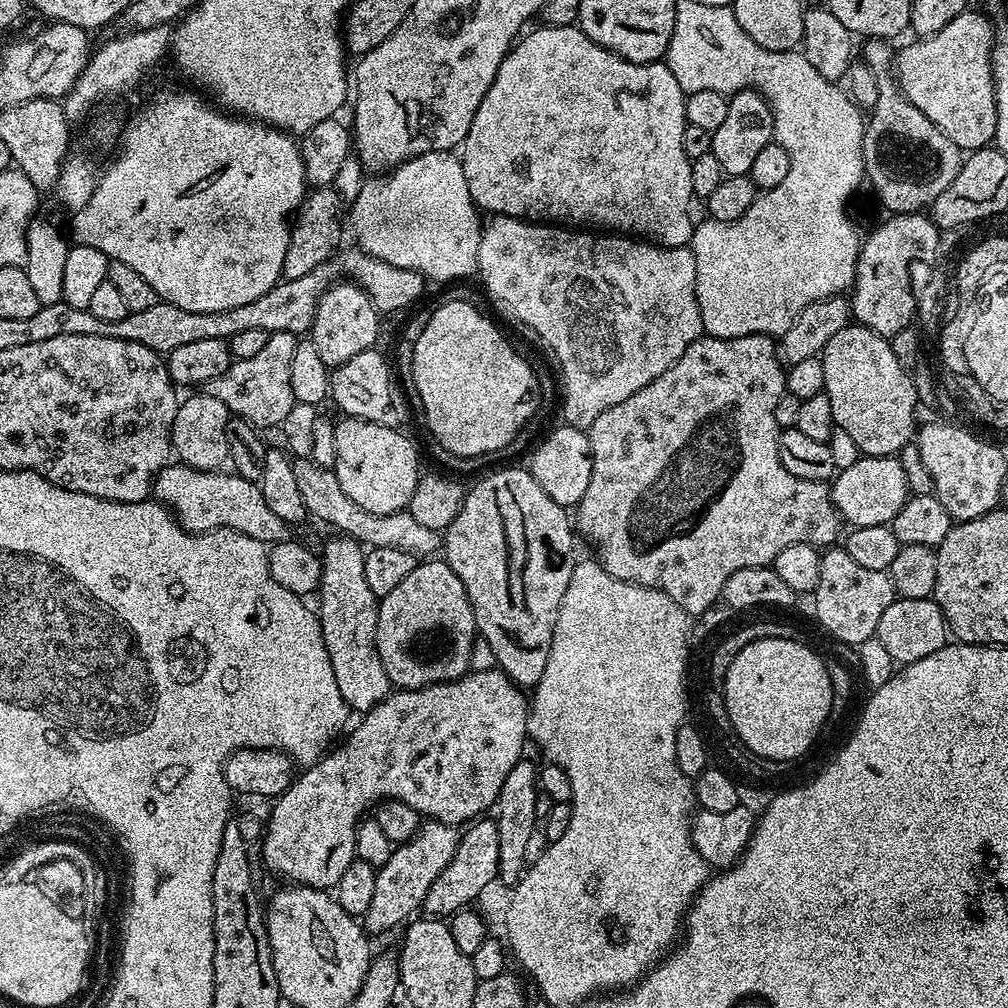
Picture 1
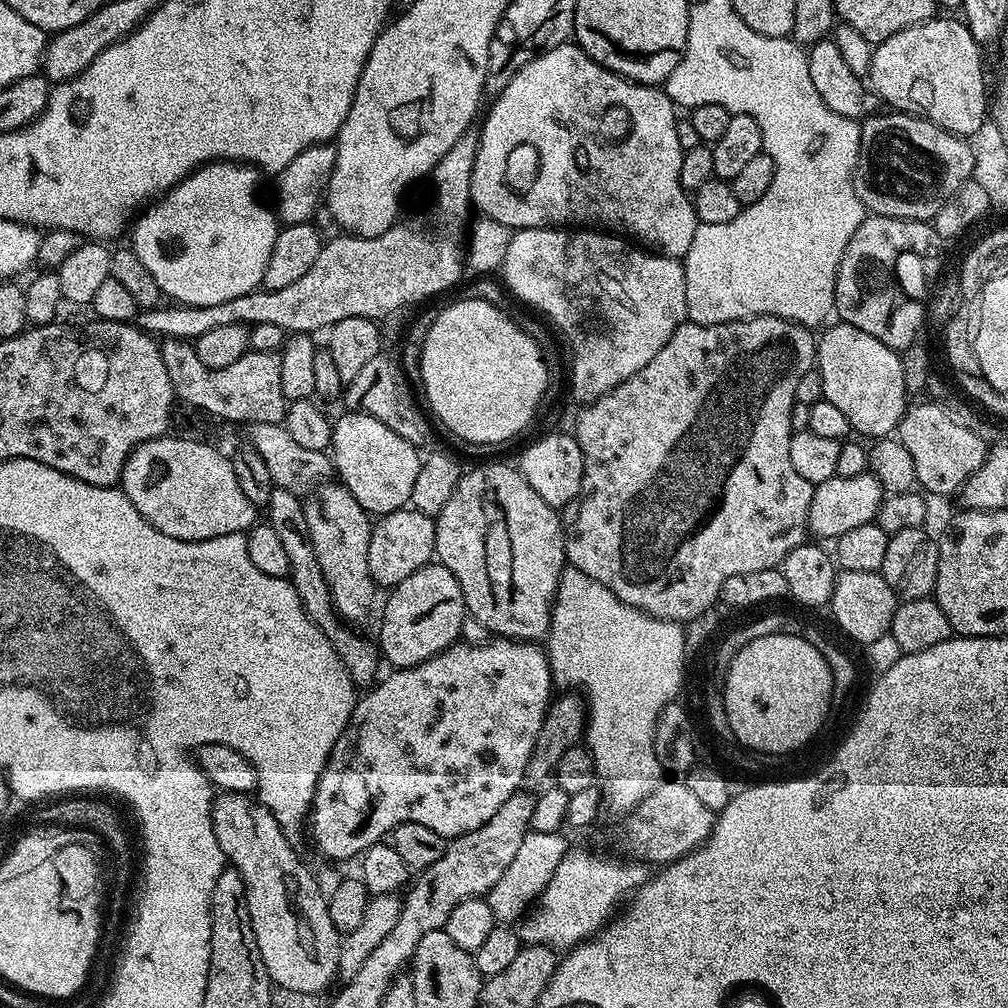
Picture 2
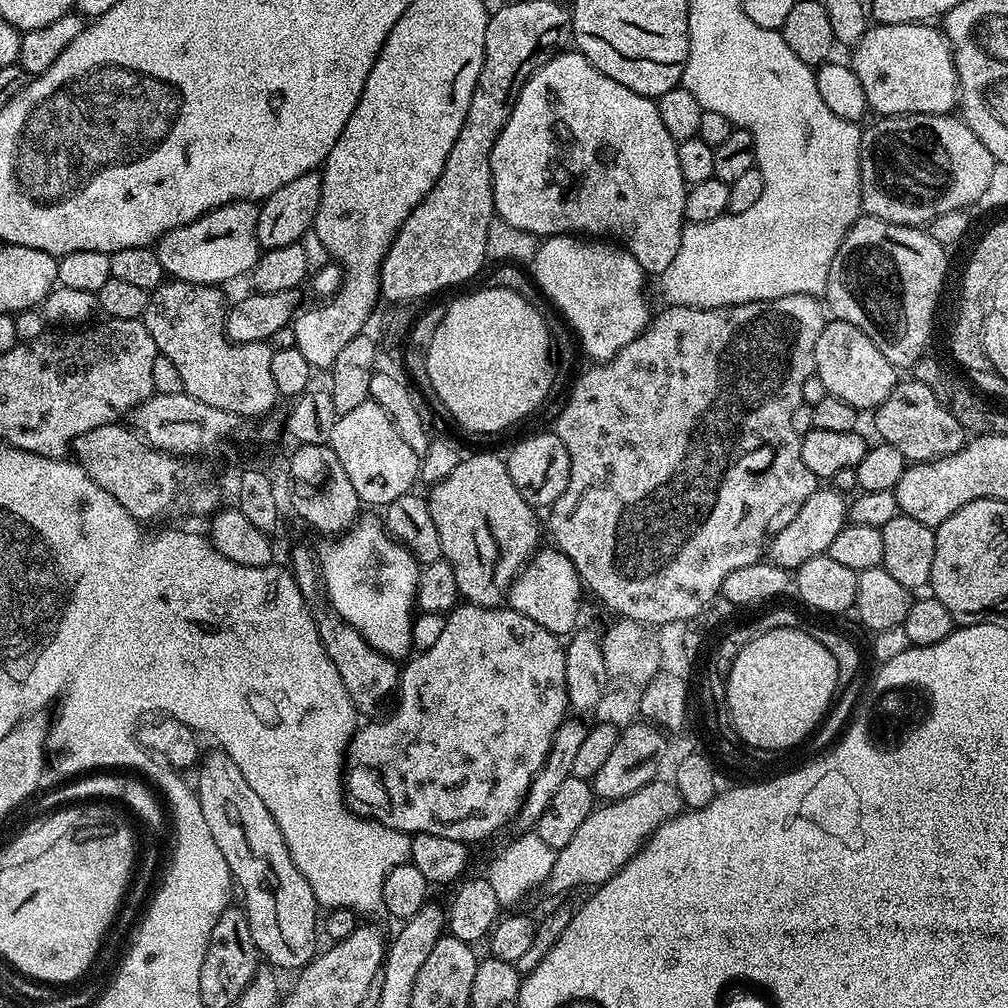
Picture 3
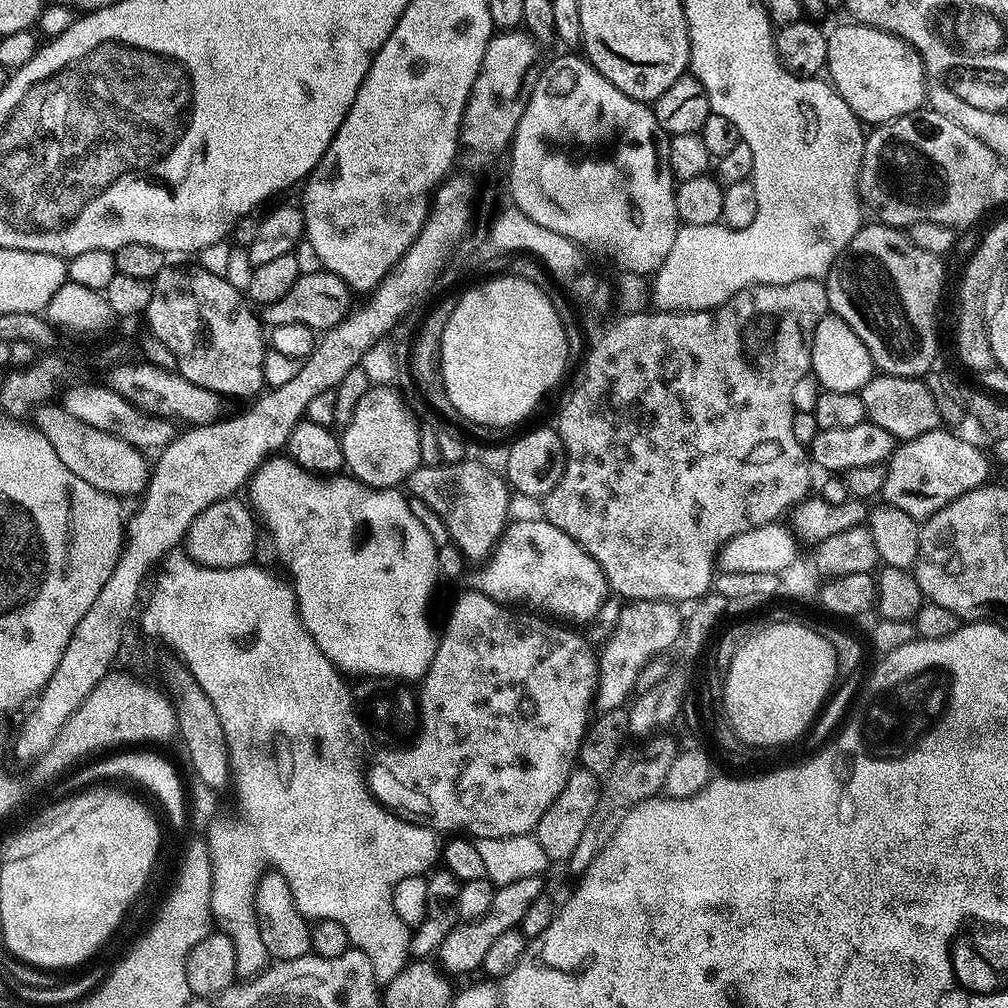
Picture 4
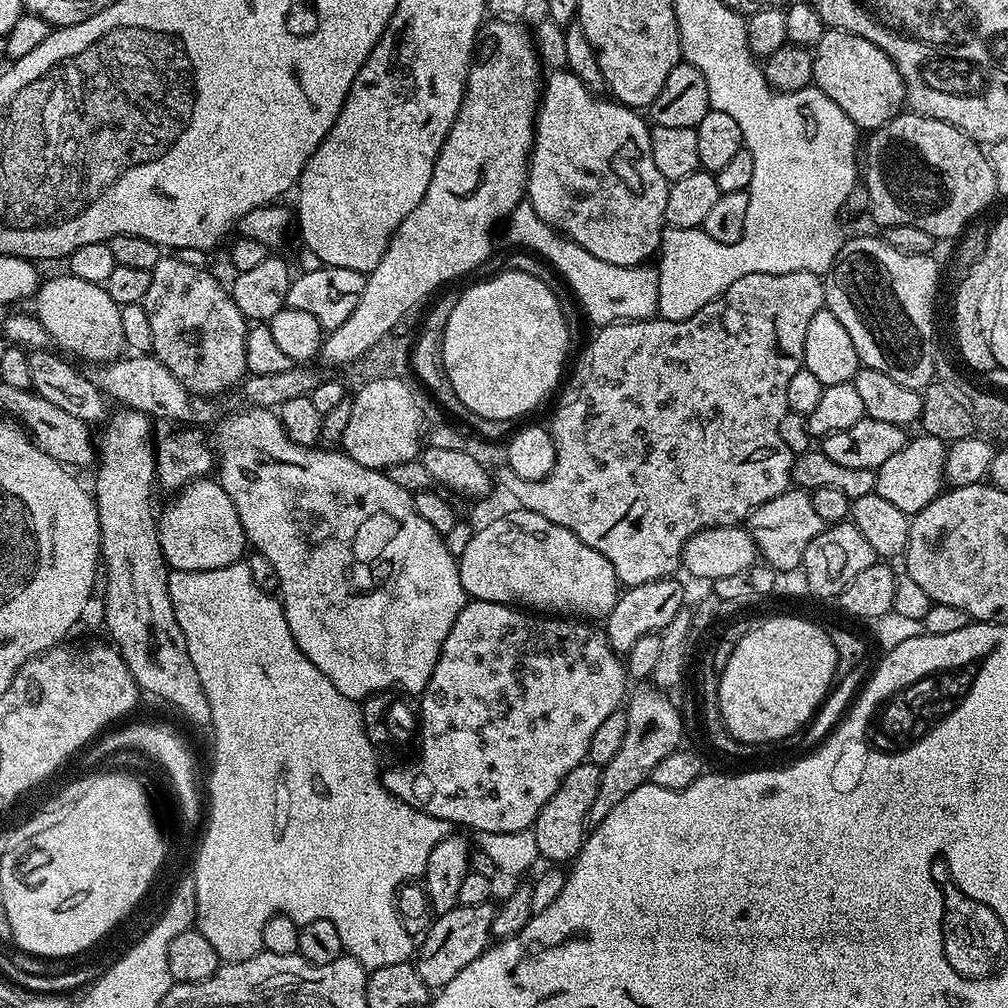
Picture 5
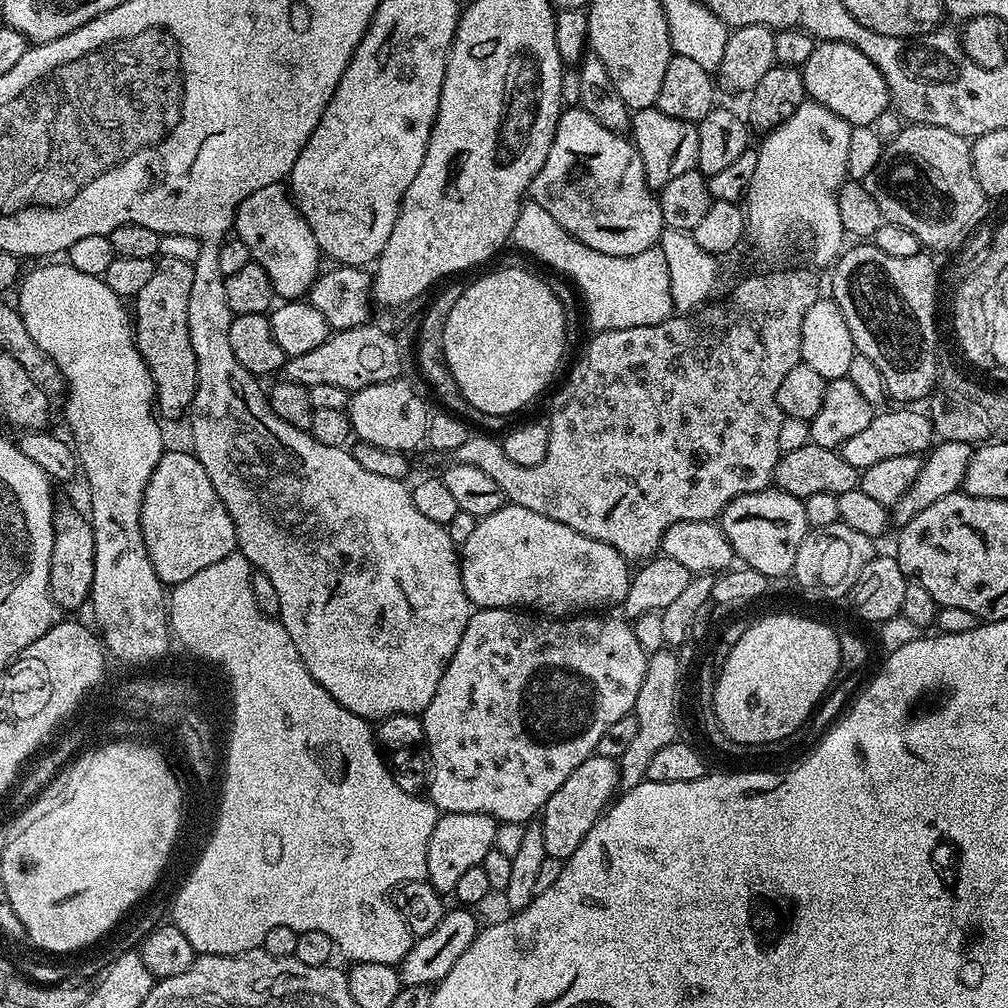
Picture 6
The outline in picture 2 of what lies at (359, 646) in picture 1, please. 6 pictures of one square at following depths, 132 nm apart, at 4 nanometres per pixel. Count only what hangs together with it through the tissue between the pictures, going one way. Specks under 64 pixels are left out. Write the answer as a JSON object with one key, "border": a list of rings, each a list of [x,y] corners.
{"border":[[[326,482],[316,488],[304,500],[304,513],[308,537],[314,546],[314,554],[318,554],[318,566],[322,566],[322,578],[326,578],[326,586],[330,588],[332,605],[336,607],[337,614],[345,624],[360,626],[356,624],[362,623],[371,614],[372,603],[376,600],[376,592],[378,593],[378,585],[370,574],[370,562],[366,562],[373,521],[369,513],[365,512],[356,498],[350,494],[350,490],[339,482]]]}

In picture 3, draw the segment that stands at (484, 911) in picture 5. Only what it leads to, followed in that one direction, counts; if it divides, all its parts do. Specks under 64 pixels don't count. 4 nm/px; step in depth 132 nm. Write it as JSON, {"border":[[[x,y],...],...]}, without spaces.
{"border":[[[653,779],[638,791],[620,800],[601,803],[593,807],[591,814],[578,826],[574,838],[556,852],[556,861],[545,878],[542,888],[552,896],[560,896],[571,888],[584,888],[587,884],[599,886],[607,882],[639,848],[648,837],[666,821],[679,816],[682,801],[675,783]]]}

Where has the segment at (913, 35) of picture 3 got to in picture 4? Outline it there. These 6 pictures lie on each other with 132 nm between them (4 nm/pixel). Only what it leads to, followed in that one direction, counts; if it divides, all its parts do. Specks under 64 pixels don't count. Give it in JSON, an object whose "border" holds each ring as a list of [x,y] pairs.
{"border":[[[847,22],[828,32],[828,63],[826,76],[838,95],[854,110],[854,114],[865,125],[885,124],[894,118],[902,118],[925,107],[928,81],[924,79],[924,63],[914,46],[907,44],[889,32],[871,28],[865,24]]]}

